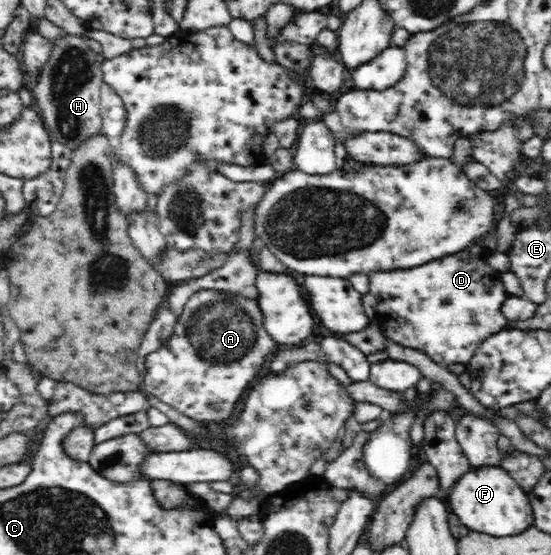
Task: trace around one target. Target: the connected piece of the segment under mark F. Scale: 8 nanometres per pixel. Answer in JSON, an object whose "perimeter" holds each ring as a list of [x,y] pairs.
{"perimeter":[[[502,466],[472,467],[468,472],[464,472],[450,489],[452,493],[445,497],[448,508],[469,531],[492,537],[508,537],[520,535],[526,528],[533,526],[528,494]]]}

